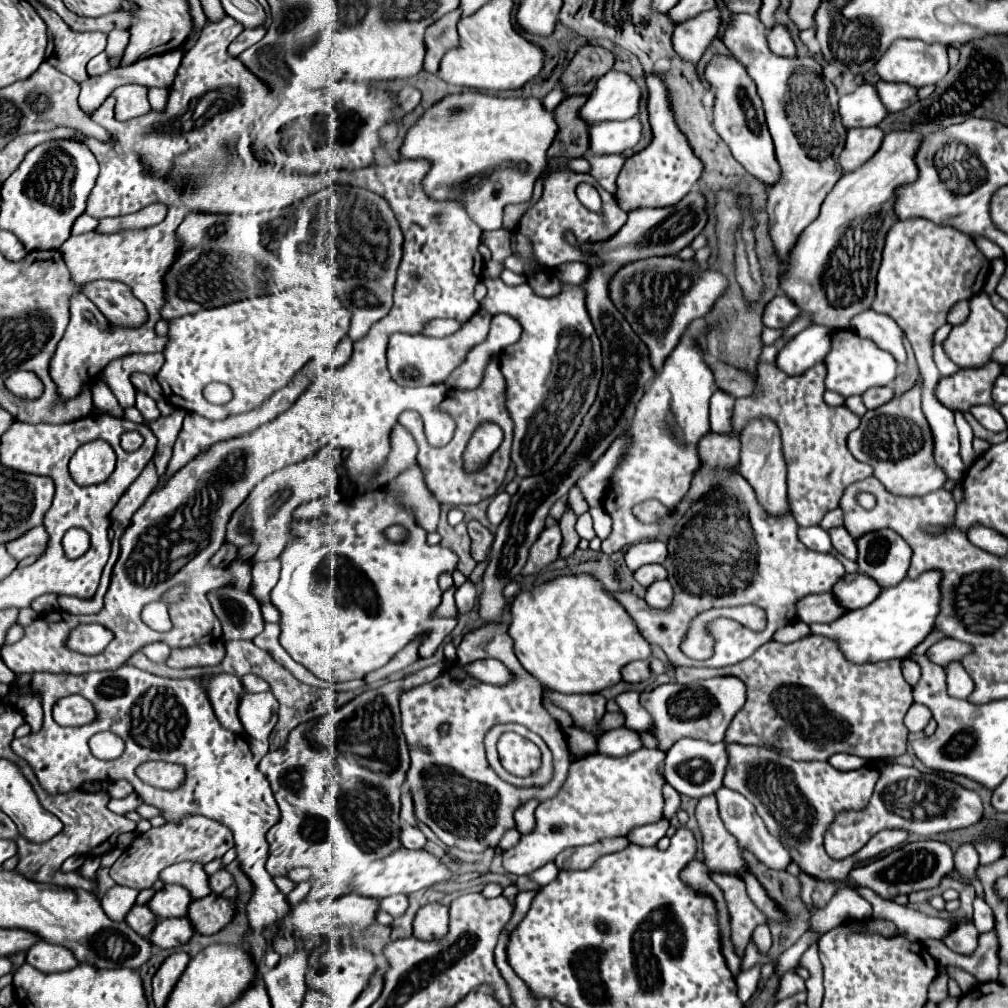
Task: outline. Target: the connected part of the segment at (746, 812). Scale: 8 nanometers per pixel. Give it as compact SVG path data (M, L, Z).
M724 786L714 796L718 798L720 818L722 818L724 826L726 826L726 830L736 838L736 842L738 842L738 846L742 850L752 852L762 864L766 864L768 868L774 868L774 870L784 870L792 862L790 854L782 846L782 842L778 838L770 836L770 832L766 832L766 826L762 824L762 820L758 820L758 814L754 812L754 806L744 796L738 796L738 792L730 792Z

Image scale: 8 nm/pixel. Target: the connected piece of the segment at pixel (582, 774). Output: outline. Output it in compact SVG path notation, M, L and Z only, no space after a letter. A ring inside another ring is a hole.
M640 748L638 752L628 754L628 756L620 756L620 758L596 752L596 754L574 760L570 764L568 778L562 784L562 792L538 806L534 830L528 834L522 834L520 842L516 846L502 852L504 870L508 874L512 872L514 876L522 876L522 874L528 874L528 872L544 866L546 862L552 862L554 856L558 852L562 852L562 848L594 844L594 842L604 840L604 838L628 836L636 826L658 822L662 818L662 808L664 808L664 798L662 798L664 780L658 774L658 764L664 760L664 756L666 754L662 750ZM554 826L558 826L558 832L552 830Z

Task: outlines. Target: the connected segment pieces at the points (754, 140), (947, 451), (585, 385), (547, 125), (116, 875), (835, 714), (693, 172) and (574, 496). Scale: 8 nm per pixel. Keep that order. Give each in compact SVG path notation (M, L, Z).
M714 56L704 72L706 80L716 88L714 102L714 128L720 138L728 144L732 156L758 178L766 188L772 188L780 180L780 164L774 154L774 144L766 126L762 100L754 88L754 80L750 80L748 72L742 70L732 56Z
M922 218L898 220L898 224L890 228L890 236L886 236L886 248L878 272L878 290L872 304L872 310L890 316L912 344L922 374L922 410L934 434L936 462L944 468L946 476L954 480L960 480L966 468L958 452L960 444L954 416L934 396L940 372L932 358L932 338L934 332L946 324L946 316L956 302L970 300L982 292L988 272L990 260L976 248L974 240L966 238L962 232Z
M484 278L484 284L488 291L480 306L492 315L506 313L516 316L522 324L520 340L512 346L506 346L500 354L500 370L506 380L506 410L514 422L512 462L520 478L542 474L556 464L558 456L572 442L584 414L594 402L602 376L600 340L598 336L594 338L594 326L586 310L586 290L582 286L562 284L560 294L552 298L542 298L534 294L528 282L520 286L506 286L500 278Z
M466 92L446 96L442 102L426 110L426 114L408 130L402 158L432 160L432 170L424 178L424 190L436 200L462 200L470 218L484 230L502 228L502 210L506 204L528 202L532 198L534 182L546 166L546 152L556 138L558 124L554 112L548 112L538 98L498 98L490 94Z
M188 814L180 822L164 824L160 828L150 828L148 832L136 836L134 842L130 844L130 848L110 868L110 876L114 878L116 884L144 890L144 888L154 886L154 882L158 880L160 872L166 866L172 866L172 864L184 862L184 860L208 864L214 858L222 858L224 852L230 850L232 846L234 846L234 840L230 836L230 830L222 822L216 822L216 820L200 816L200 814L198 816Z
M806 636L792 644L766 642L748 660L726 668L676 668L678 684L688 684L700 678L714 676L736 676L746 684L746 704L734 716L726 730L726 744L744 746L768 746L780 754L797 761L826 762L832 754L856 754L870 760L896 758L906 752L906 726L904 714L912 706L912 686L904 682L900 660L876 662L876 664L854 664L840 652L836 640L826 636Z
M646 74L646 84L648 84L648 112L654 138L650 146L626 158L626 164L618 176L616 198L626 212L634 208L676 204L692 190L692 186L698 182L704 170L702 160L694 154L692 146L688 144L688 138L674 120L674 112L670 108L670 94L662 78L658 74Z
M574 486L574 488L570 490L570 494L568 494L568 506L572 508L572 512L574 512L576 516L580 516L580 514L588 512L588 504L586 504L584 496L580 494L580 490L578 490L576 486Z

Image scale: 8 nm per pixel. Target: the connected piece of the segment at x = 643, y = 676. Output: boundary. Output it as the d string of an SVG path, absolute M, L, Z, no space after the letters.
M636 660L636 662L630 662L624 670L622 670L622 678L626 682L644 682L644 680L650 680L652 676L652 670L650 670L650 660Z

